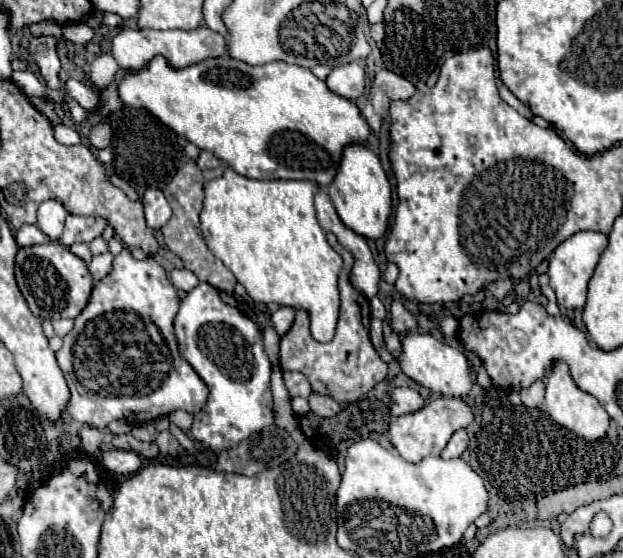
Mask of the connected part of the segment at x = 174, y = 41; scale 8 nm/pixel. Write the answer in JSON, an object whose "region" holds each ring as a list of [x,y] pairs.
{"region":[[[200,25],[192,31],[154,31],[154,29],[130,29],[124,27],[118,35],[112,39],[112,53],[120,67],[144,67],[152,57],[164,55],[172,67],[188,67],[192,63],[200,63],[210,57],[220,57],[228,51],[228,45],[224,43],[224,37],[220,33],[210,31],[208,27]]]}

